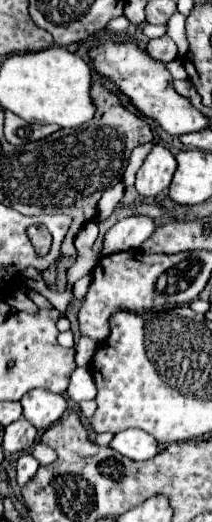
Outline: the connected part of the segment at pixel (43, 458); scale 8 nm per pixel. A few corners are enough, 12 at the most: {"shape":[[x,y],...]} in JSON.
{"shape":[[35,444],[33,456],[45,466],[57,458],[55,451],[45,444]]}

